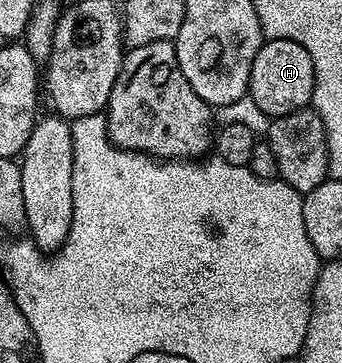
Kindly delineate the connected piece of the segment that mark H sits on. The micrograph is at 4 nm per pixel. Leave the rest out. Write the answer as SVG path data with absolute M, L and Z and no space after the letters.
M289 39L264 40L263 46L257 51L257 59L253 59L253 71L249 71L247 91L253 103L257 103L267 117L274 119L308 108L314 90L313 59L309 59L309 51L305 51L302 44Z

